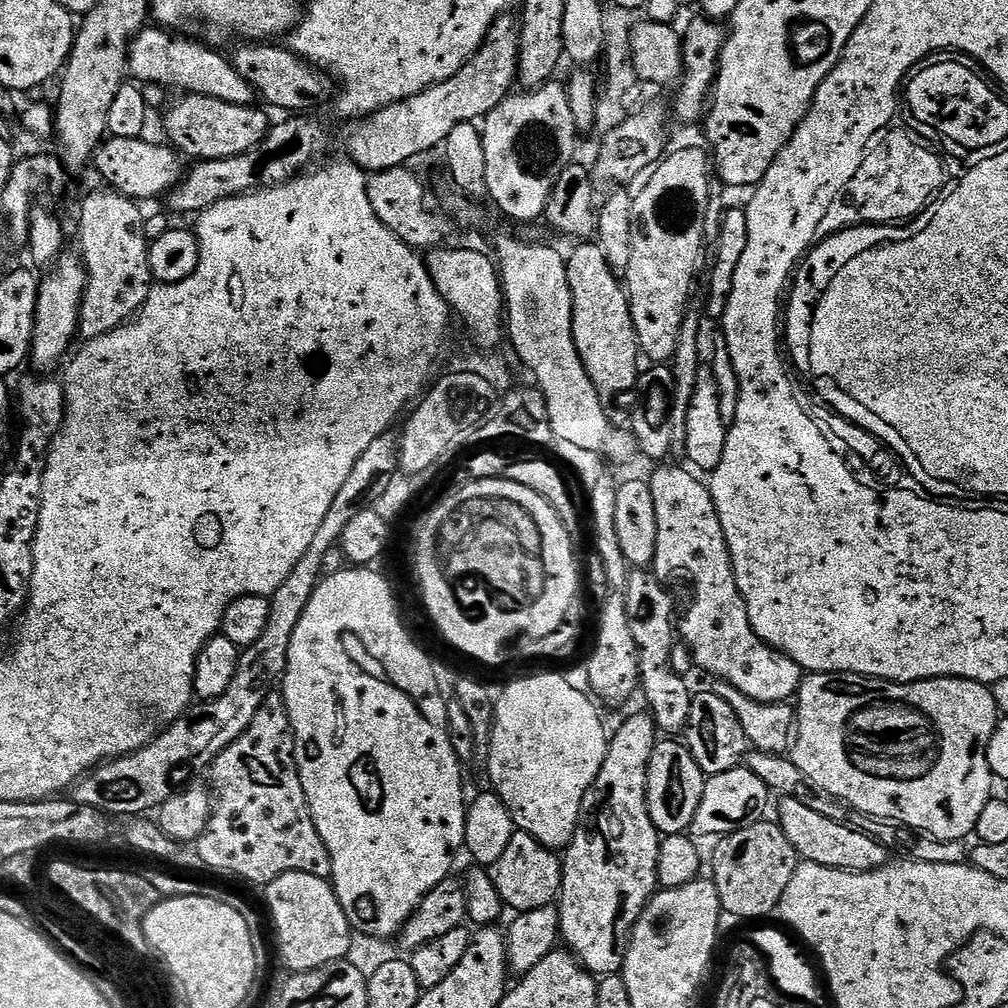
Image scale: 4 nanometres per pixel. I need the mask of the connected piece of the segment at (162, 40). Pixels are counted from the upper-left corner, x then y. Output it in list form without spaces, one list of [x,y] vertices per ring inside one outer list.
[[[145,26],[137,36],[132,37],[128,53],[128,70],[131,79],[144,86],[157,84],[160,88],[181,88],[179,91],[184,94],[218,98],[218,102],[230,102],[230,106],[257,103],[258,97],[255,90],[250,86],[250,82],[246,82],[246,78],[242,78],[242,74],[238,74],[238,70],[227,55],[223,56],[212,48],[203,48],[200,44],[191,44],[180,36],[183,35],[173,34],[159,26]]]

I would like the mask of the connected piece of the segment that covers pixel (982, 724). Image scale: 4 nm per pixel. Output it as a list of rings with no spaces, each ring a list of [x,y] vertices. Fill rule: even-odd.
[[[814,672],[801,679],[800,691],[794,697],[794,707],[796,726],[790,759],[796,763],[798,770],[802,770],[802,774],[806,774],[806,778],[810,778],[810,782],[822,786],[824,792],[830,793],[837,801],[845,800],[850,807],[857,808],[857,813],[874,814],[878,818],[894,818],[899,824],[916,828],[939,840],[964,840],[975,833],[976,823],[986,807],[986,802],[994,796],[994,777],[988,765],[988,747],[996,729],[998,713],[989,685],[963,680],[957,676],[895,684],[893,680],[876,680],[873,676],[859,676],[849,672]]]

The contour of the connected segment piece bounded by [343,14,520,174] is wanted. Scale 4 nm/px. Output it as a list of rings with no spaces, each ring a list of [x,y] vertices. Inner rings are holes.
[[[512,14],[499,16],[492,24],[491,30],[486,34],[484,43],[479,50],[459,68],[454,75],[446,78],[441,84],[430,86],[410,98],[406,98],[397,104],[388,104],[380,108],[370,116],[357,118],[345,123],[344,148],[347,159],[357,168],[364,169],[365,173],[381,172],[387,168],[399,168],[407,165],[408,160],[428,152],[431,148],[439,149],[444,139],[454,130],[454,126],[471,124],[483,121],[495,110],[503,100],[507,100],[513,91],[512,84],[517,83],[516,67],[518,66],[518,54],[520,53],[520,25],[517,17]]]

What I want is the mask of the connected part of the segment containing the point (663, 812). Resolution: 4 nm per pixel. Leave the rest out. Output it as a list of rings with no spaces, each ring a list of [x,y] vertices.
[[[676,738],[657,739],[648,763],[648,809],[657,832],[678,836],[691,829],[698,802],[702,802],[705,779],[704,771],[698,762],[694,762],[687,743]]]

